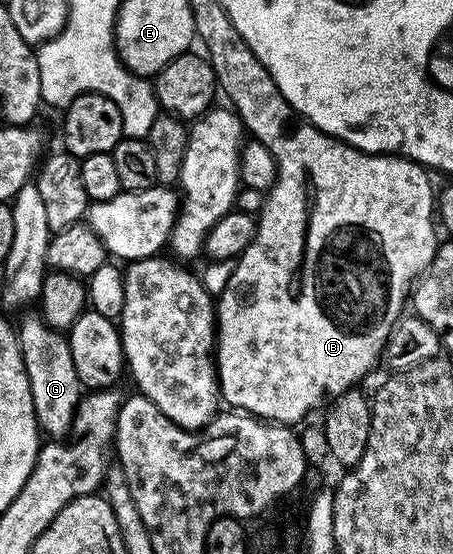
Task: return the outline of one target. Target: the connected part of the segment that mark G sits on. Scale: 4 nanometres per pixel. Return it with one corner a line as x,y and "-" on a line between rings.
36,314
26,317
16,331
27,379
30,380
36,421
47,437
65,439
71,433
77,404
84,394
67,337
61,331
49,328

